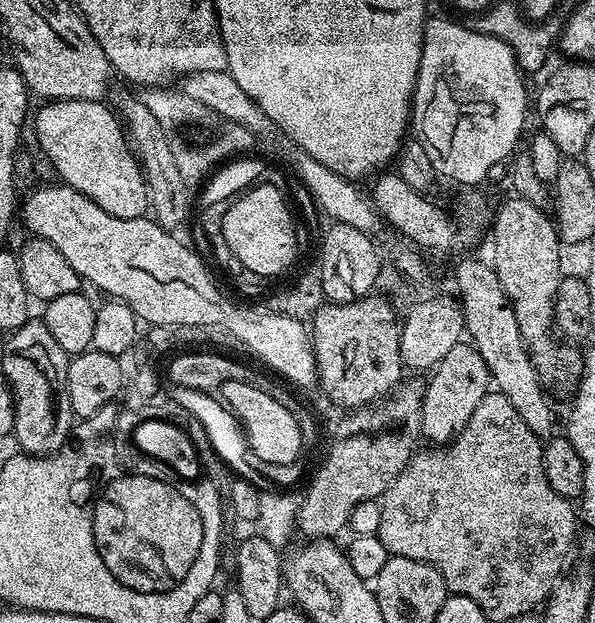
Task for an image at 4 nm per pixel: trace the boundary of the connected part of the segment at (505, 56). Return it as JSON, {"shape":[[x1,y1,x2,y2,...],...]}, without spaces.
{"shape":[[445,16,429,17,424,24,424,43,422,44,422,60,418,68,416,77,416,91,412,94,412,112,410,115,411,129,416,129,415,137,420,140,422,147,426,150,426,155,430,158,430,163,436,169,437,175,441,179,449,178,452,182,461,182,464,186,472,186,475,182,480,182,512,149,516,146,516,141,520,138,520,133,524,130,524,117,530,110,530,94,524,91,525,75,522,73,519,64,516,63,514,52,502,40,494,36,486,36,482,32,474,32,471,25,459,26,456,22,451,22]]}

